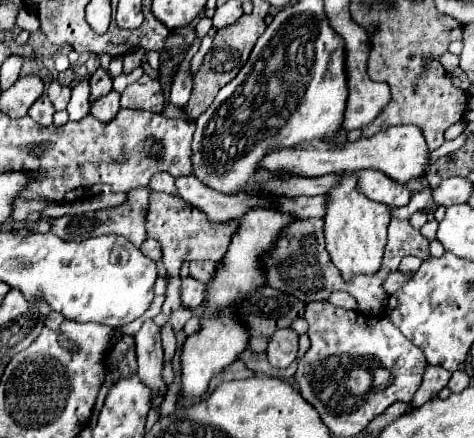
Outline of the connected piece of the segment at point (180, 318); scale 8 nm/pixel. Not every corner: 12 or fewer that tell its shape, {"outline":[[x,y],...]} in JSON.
{"outline":[[184,306],[172,313],[170,322],[177,334],[192,317]]}

